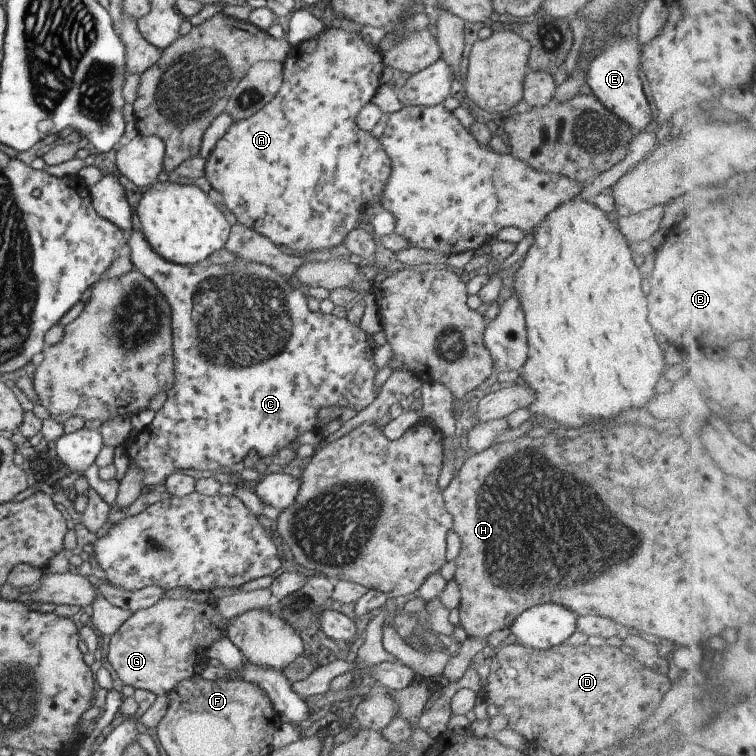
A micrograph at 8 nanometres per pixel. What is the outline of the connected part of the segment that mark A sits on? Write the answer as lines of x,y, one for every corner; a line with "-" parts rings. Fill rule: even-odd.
324,28
318,35
307,40
302,40
293,45
282,60
282,81
279,90
272,96
272,99
259,109
259,112
249,118
232,122
225,134
215,143
214,149
209,153
204,164
204,176
212,188
221,192
221,204
225,206
236,222
244,227
250,228
262,237
267,238
276,245
283,245
295,250
299,254
321,253
323,248
333,248
342,244
345,236
353,229
357,229
359,222
368,217
371,219
374,214
360,209
369,201
371,212
380,210
380,195
386,187
390,175
390,160
383,150
378,138
373,137
369,132
362,131
355,122
360,108
367,104
377,89
383,84
382,74
385,65
382,63
382,56
378,46
365,44
358,32
349,32
341,28

